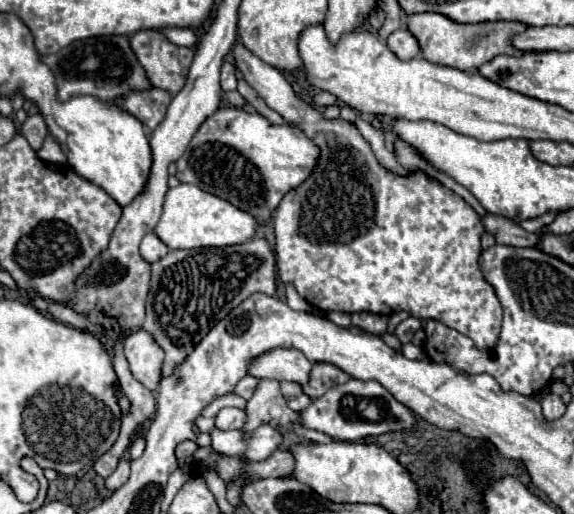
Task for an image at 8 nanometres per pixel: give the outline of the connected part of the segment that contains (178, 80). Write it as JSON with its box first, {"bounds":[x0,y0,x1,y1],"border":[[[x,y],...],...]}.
{"bounds":[131,30,193,94],"border":[[[139,30],[131,38],[131,48],[155,88],[177,94],[189,74],[193,50],[175,46],[159,30]]]}

